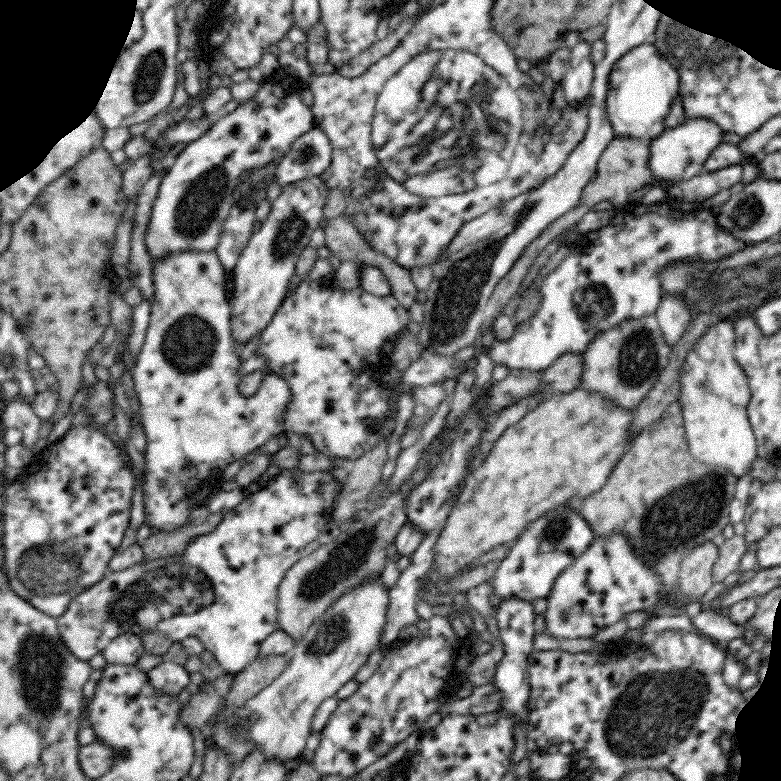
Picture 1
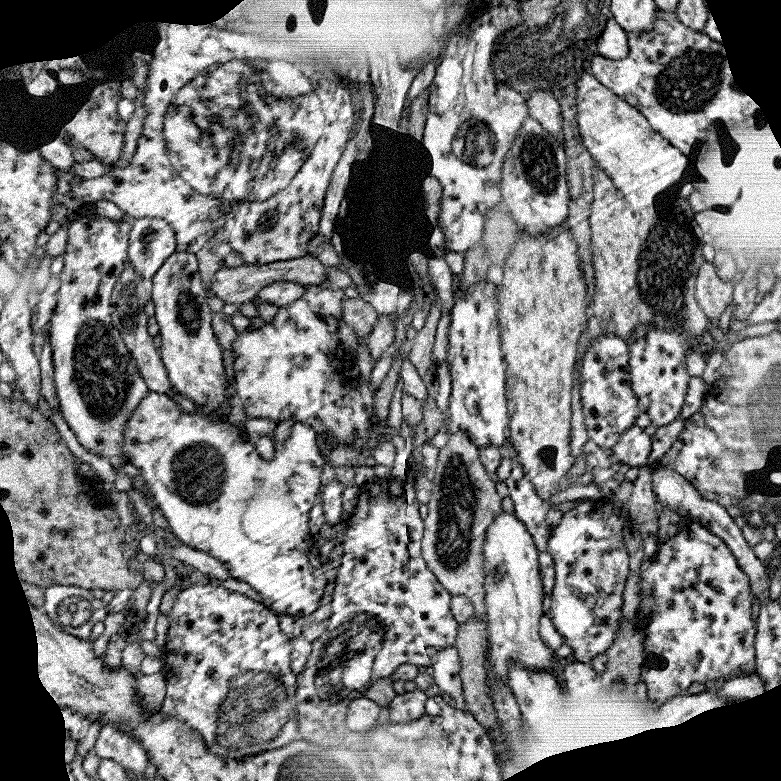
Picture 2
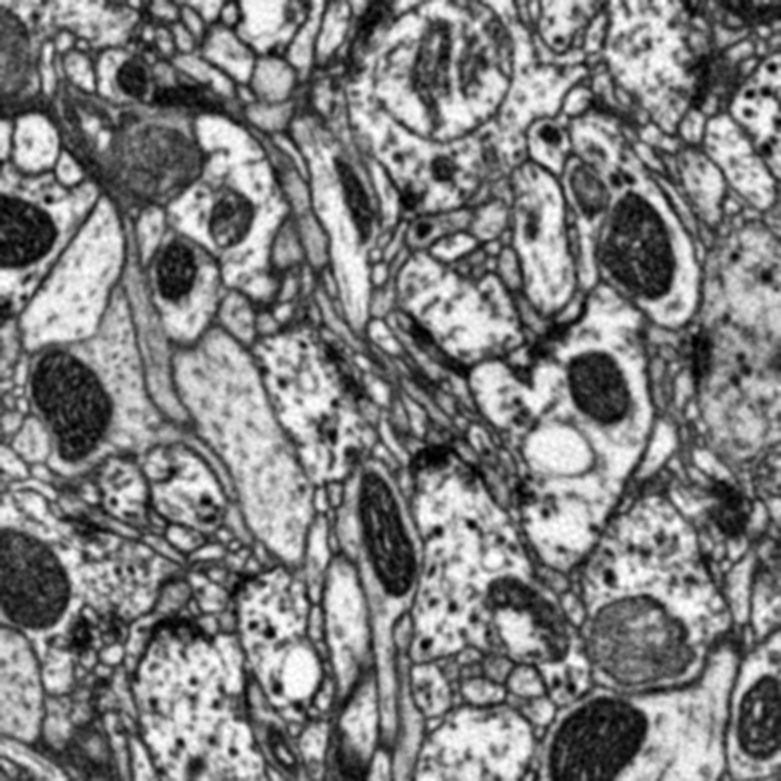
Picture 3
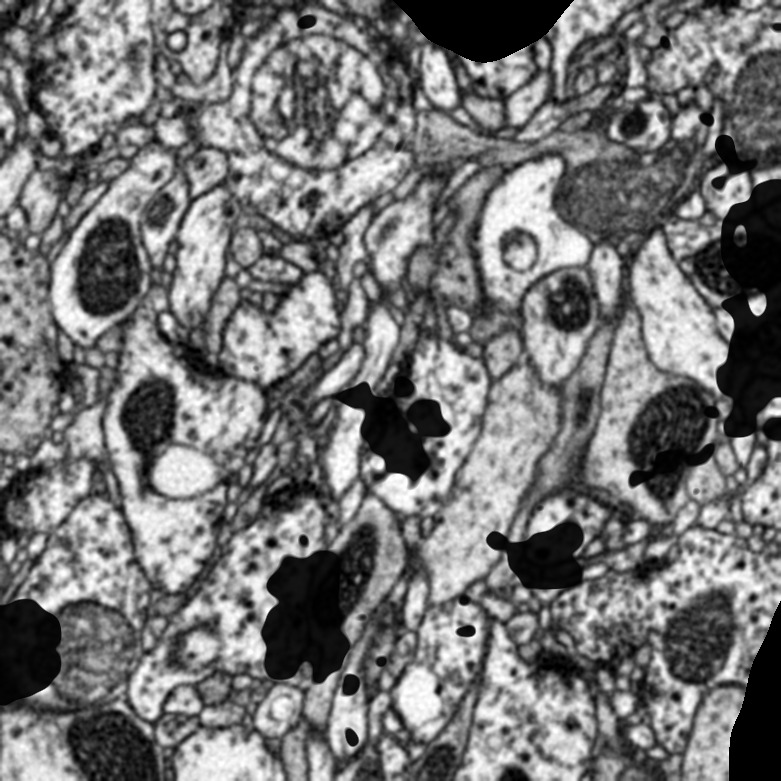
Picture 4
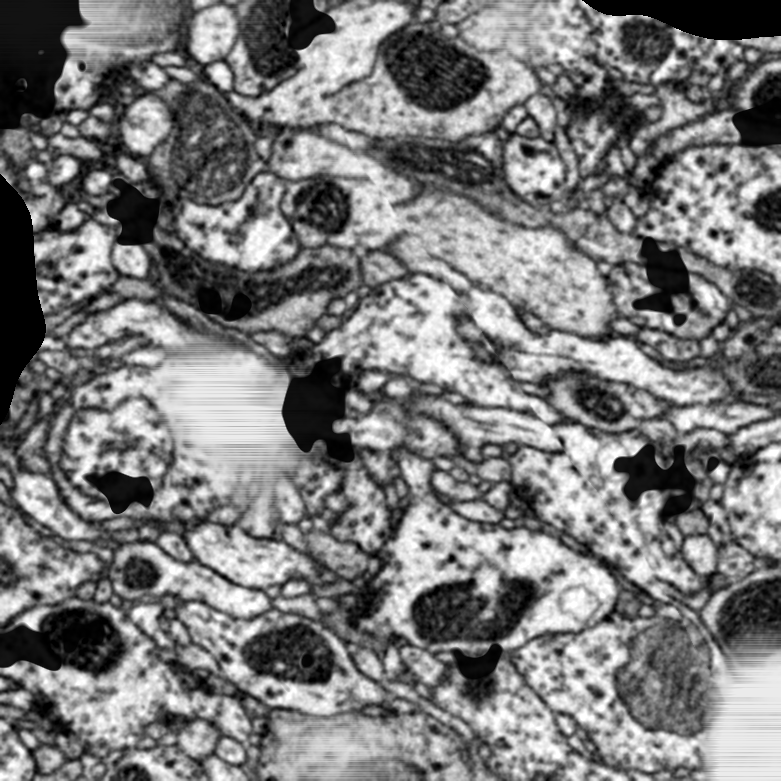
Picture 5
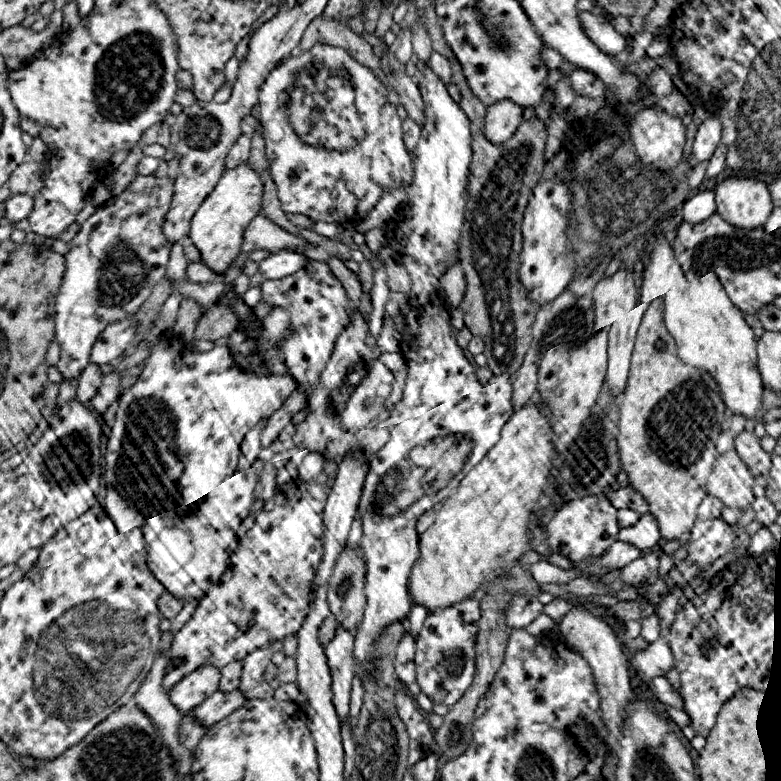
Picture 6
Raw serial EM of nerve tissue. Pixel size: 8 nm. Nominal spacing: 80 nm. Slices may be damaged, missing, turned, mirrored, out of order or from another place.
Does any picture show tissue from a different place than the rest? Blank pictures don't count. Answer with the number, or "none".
none

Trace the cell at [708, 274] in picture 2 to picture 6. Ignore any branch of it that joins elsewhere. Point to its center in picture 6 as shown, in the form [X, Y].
[730, 480]

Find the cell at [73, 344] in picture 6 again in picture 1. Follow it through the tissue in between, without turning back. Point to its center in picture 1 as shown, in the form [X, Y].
[195, 199]

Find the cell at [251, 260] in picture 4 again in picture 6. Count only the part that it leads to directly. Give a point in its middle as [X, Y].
[265, 235]

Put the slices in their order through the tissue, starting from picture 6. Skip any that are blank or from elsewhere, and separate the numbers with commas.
6, 5, 4, 3, 2, 1

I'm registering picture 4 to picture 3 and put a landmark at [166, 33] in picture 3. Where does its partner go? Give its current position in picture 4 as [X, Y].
[603, 73]

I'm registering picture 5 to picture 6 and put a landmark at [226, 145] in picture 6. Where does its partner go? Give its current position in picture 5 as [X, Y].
[158, 550]

